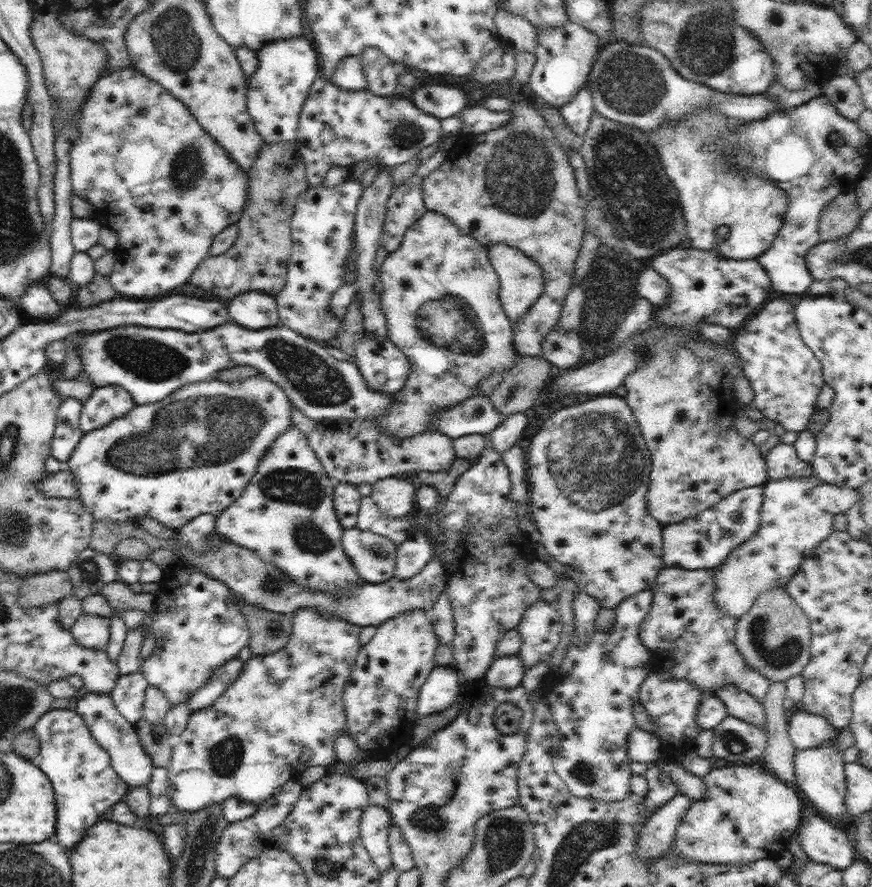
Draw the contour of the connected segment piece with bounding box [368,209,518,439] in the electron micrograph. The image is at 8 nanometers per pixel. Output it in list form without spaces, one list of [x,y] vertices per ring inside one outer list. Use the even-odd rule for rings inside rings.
[[[427,209],[412,226],[409,226],[409,229],[404,233],[400,247],[394,252],[388,253],[386,260],[382,263],[379,270],[383,284],[381,307],[386,317],[387,329],[389,330],[387,337],[407,356],[407,359],[411,362],[411,371],[404,386],[399,390],[399,395],[394,397],[395,401],[385,412],[385,415],[368,419],[375,419],[375,422],[383,430],[387,430],[393,436],[399,436],[400,439],[410,439],[411,436],[416,436],[421,432],[436,430],[433,422],[435,422],[435,418],[437,418],[437,414],[441,410],[449,408],[449,406],[454,406],[463,400],[468,400],[471,396],[476,396],[477,392],[479,392],[479,384],[485,378],[497,374],[497,372],[505,372],[505,370],[515,365],[518,358],[515,353],[515,346],[513,345],[513,324],[505,313],[499,297],[499,290],[501,289],[499,276],[490,262],[489,250],[486,247],[482,247],[469,234],[464,234],[447,216],[439,212]]]

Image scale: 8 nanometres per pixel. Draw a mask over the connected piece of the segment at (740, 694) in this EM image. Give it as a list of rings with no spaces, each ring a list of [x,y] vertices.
[[[733,684],[714,690],[714,695],[726,705],[728,715],[761,728],[767,735],[765,710],[761,702],[747,692],[738,690]]]

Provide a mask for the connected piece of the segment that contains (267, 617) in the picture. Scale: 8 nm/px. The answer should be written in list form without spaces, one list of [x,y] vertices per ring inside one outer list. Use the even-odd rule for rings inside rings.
[[[232,594],[245,616],[249,628],[249,644],[254,655],[280,650],[288,641],[293,629],[293,615],[267,611],[245,603],[241,596]]]

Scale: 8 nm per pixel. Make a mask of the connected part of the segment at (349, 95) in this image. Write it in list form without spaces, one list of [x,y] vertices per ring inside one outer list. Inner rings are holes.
[[[320,73],[310,87],[310,94],[299,114],[296,143],[305,164],[305,177],[310,187],[320,185],[332,165],[353,168],[363,160],[374,160],[381,167],[391,168],[414,159],[422,148],[440,141],[444,136],[437,116],[420,111],[408,96],[382,97],[369,90],[344,90]]]

